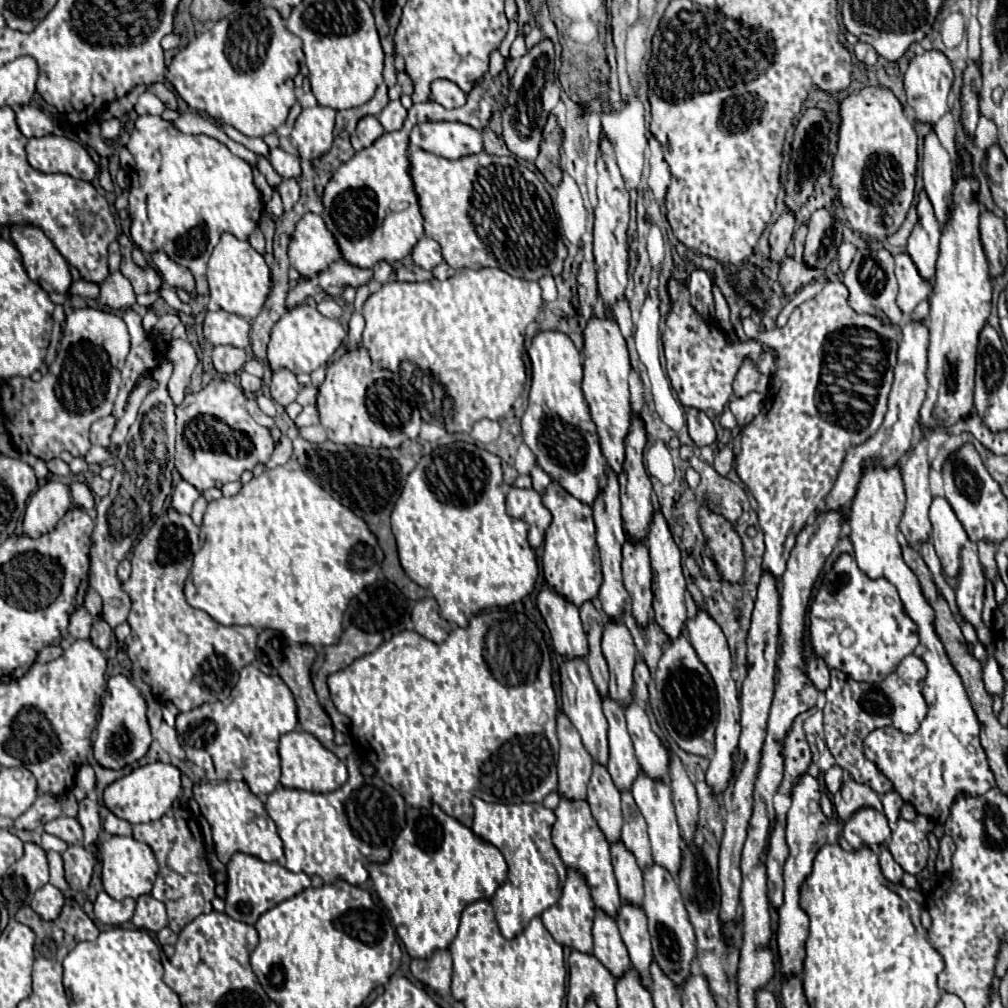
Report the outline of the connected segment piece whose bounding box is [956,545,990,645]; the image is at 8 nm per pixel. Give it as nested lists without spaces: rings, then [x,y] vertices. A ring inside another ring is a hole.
[[[964,545],[960,551],[960,557],[962,557],[962,571],[960,571],[960,583],[956,589],[956,601],[958,601],[962,617],[976,627],[980,641],[988,645],[990,631],[982,625],[982,619],[980,619],[984,593],[986,593],[986,579],[982,573],[978,551],[972,545]]]

